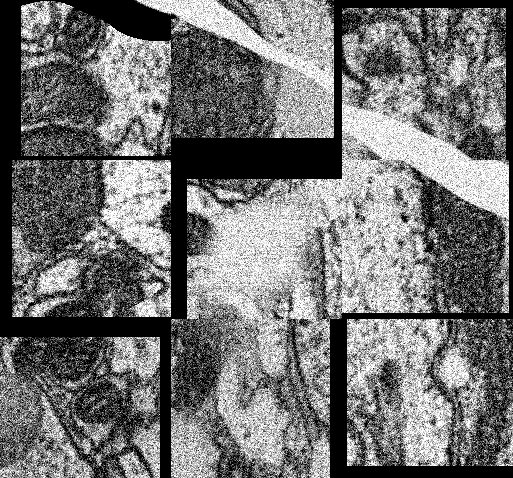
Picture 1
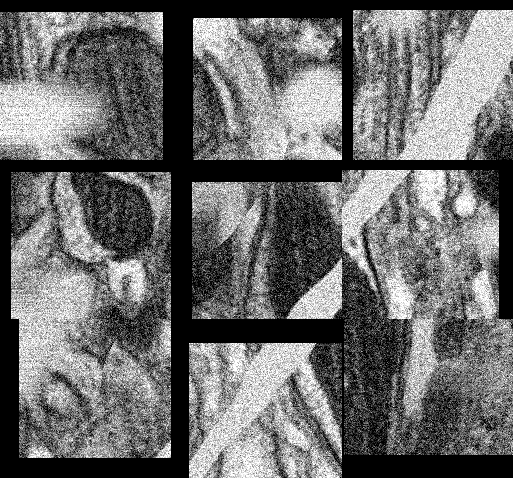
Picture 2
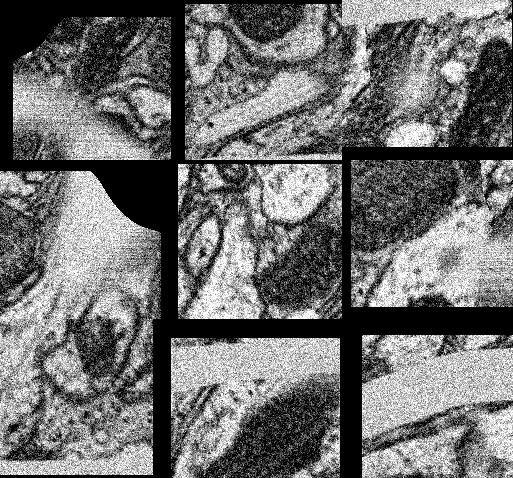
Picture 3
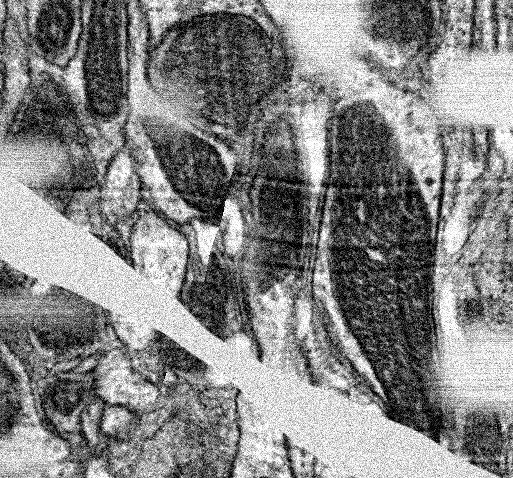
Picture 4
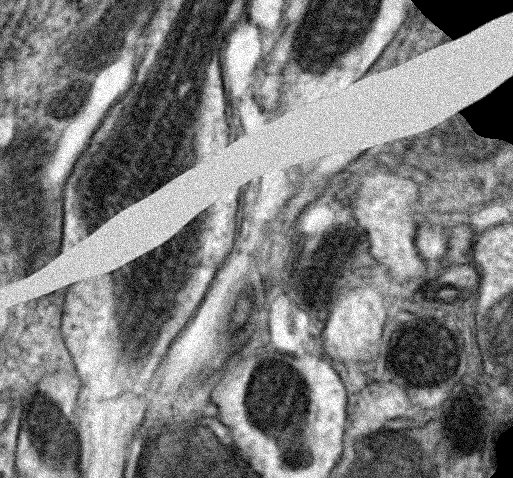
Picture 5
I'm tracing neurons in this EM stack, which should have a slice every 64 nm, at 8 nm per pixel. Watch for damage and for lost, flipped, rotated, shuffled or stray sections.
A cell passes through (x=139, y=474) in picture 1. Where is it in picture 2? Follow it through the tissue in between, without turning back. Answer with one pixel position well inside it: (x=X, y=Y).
(x=57, y=396)

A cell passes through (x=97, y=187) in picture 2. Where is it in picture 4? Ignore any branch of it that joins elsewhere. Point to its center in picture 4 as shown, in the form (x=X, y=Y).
(x=188, y=169)

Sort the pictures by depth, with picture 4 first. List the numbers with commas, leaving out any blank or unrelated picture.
4, 2, 5, 3, 1

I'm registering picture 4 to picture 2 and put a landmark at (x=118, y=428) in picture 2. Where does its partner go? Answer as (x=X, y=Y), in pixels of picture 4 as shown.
(x=165, y=443)

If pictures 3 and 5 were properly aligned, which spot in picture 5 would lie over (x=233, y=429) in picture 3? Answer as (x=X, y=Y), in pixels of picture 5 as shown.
(x=187, y=161)

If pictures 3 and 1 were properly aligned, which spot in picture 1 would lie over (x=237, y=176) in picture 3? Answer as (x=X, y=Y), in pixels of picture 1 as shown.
(x=104, y=401)

